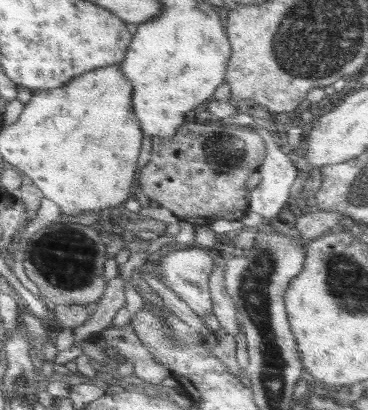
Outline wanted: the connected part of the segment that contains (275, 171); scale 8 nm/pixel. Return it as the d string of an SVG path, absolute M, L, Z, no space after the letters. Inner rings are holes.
M263 132L266 156L259 167L262 182L250 193L249 210L261 215L266 223L286 212L298 170L292 157L279 150L278 143L268 133Z

